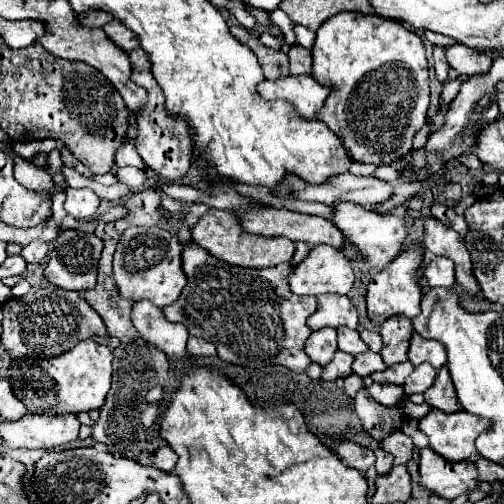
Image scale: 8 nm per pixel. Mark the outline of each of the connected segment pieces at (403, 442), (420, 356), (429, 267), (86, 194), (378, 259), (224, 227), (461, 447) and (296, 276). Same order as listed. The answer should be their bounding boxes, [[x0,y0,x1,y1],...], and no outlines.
[[381,431,413,465],[409,333,447,369],[423,257,455,289],[65,189,101,219],[331,201,407,269],[191,209,295,269],[419,409,489,461],[289,245,355,295]]

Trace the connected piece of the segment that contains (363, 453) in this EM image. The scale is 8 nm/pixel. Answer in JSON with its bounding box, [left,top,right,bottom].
[337,441,375,473]

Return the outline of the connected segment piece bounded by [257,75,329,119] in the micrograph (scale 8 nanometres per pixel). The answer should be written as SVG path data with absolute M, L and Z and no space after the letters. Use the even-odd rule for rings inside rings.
M311 75L305 77L281 77L277 81L261 81L257 85L257 91L263 99L275 101L275 99L285 99L295 105L295 109L307 117L307 119L317 119L317 111L325 103L329 89L319 85Z

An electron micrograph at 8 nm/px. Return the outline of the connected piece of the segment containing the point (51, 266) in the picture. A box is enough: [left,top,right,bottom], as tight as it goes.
[45,229,103,293]

